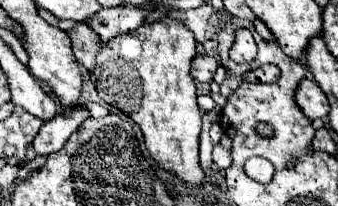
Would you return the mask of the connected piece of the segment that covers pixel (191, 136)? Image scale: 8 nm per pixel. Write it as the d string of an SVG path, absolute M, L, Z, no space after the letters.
M162 18L152 26L140 26L136 32L112 38L108 44L104 44L100 56L96 56L96 70L92 70L92 80L96 84L98 96L106 104L130 116L140 126L148 154L156 160L160 168L180 178L186 184L186 188L200 188L206 182L206 176L198 160L202 112L196 104L196 84L190 74L190 64L194 56L196 56L194 34L182 22Z

